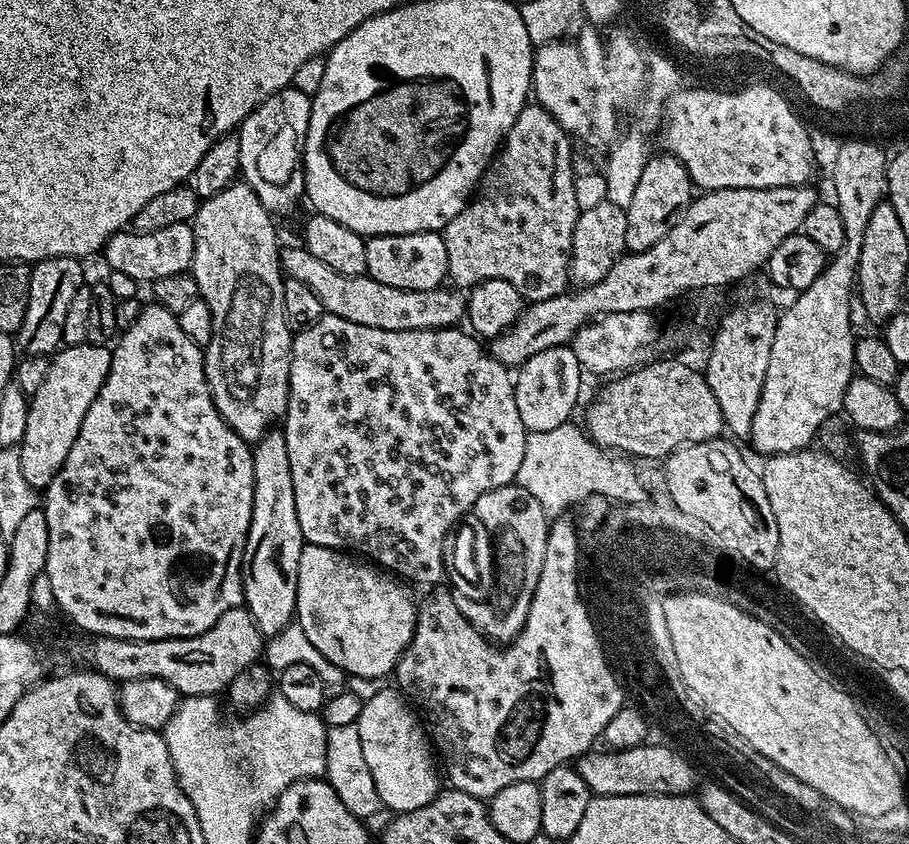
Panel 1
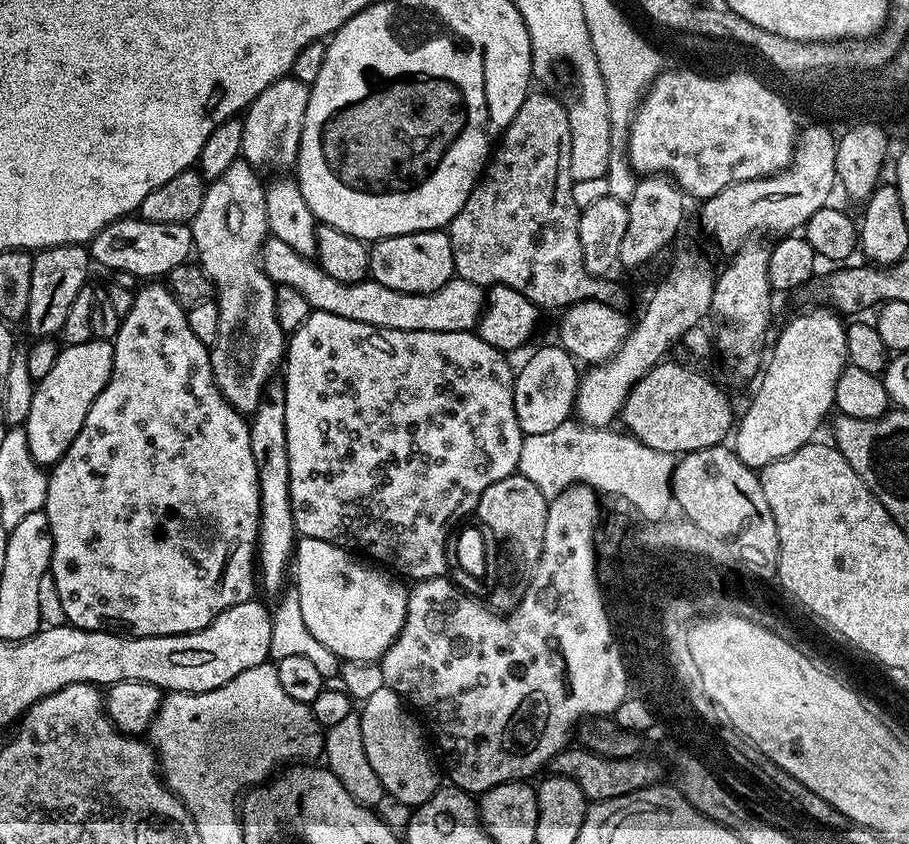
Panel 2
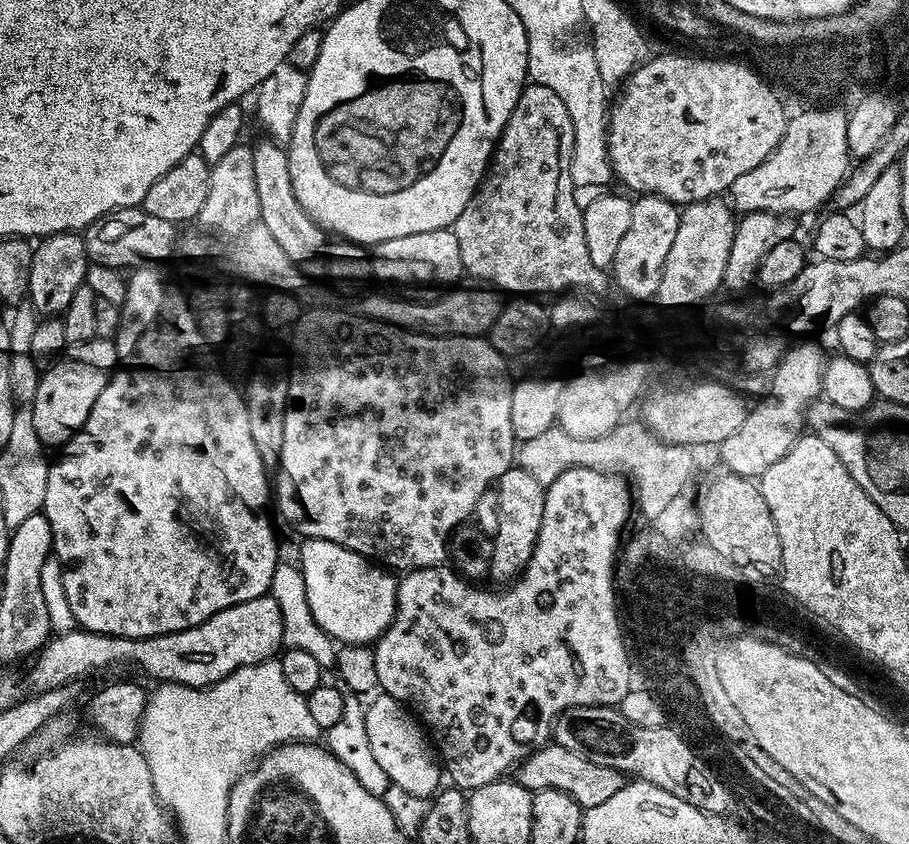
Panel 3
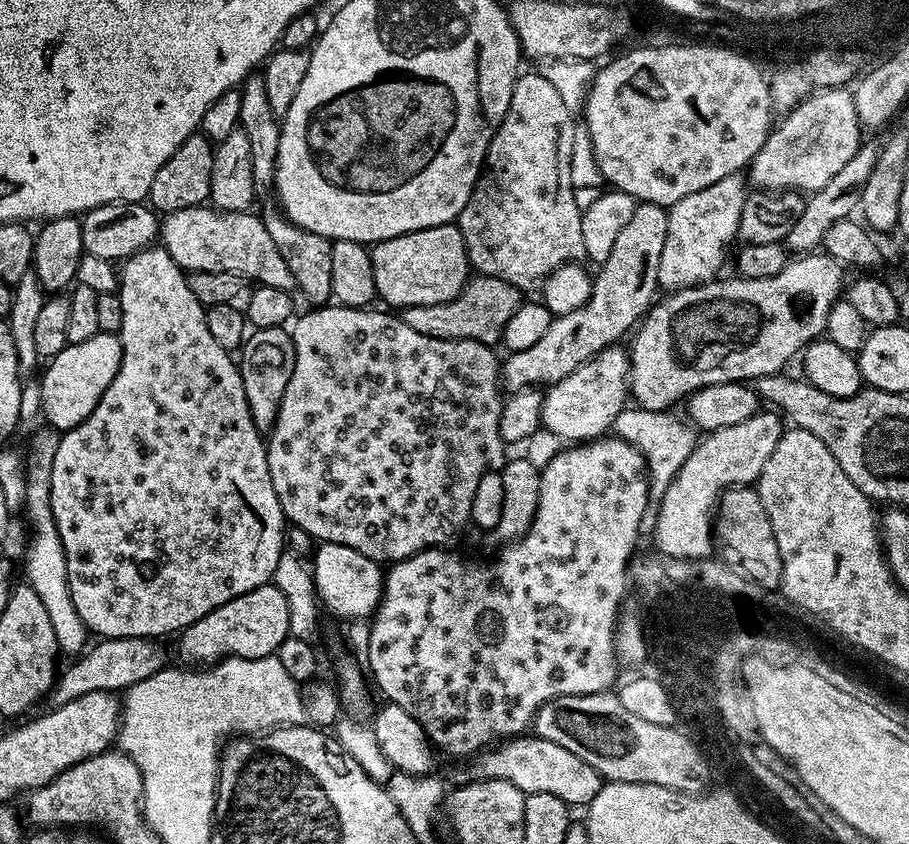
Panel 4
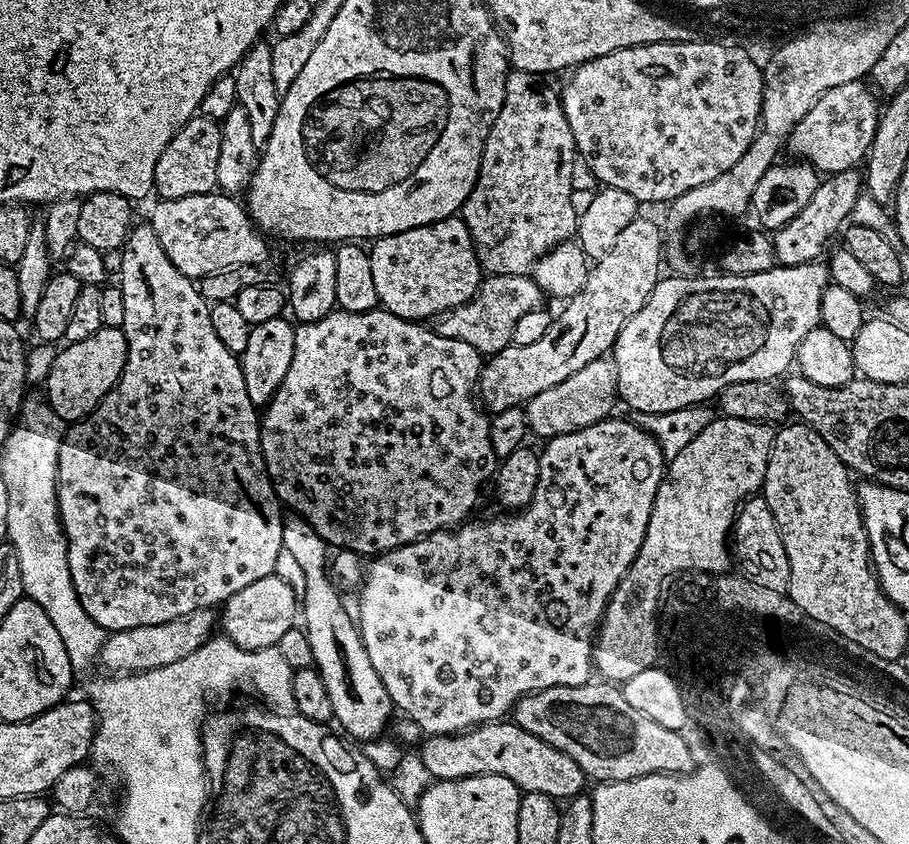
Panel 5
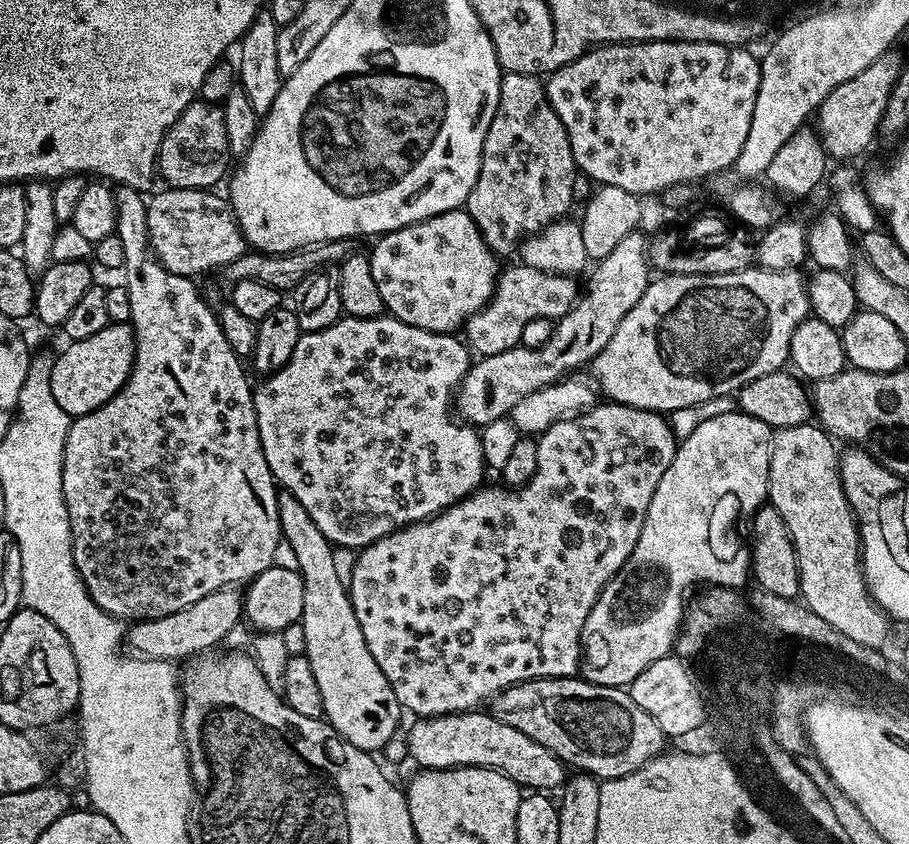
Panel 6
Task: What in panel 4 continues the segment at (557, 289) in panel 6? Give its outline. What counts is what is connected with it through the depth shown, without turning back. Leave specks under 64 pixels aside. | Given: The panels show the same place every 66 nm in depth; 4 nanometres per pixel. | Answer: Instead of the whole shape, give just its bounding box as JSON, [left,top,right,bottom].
[402,274,521,346]

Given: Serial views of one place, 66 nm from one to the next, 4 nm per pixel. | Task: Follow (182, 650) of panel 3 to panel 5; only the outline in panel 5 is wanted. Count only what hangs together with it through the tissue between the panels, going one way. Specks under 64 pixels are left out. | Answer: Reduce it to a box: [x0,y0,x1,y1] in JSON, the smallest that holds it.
[218,574,298,650]

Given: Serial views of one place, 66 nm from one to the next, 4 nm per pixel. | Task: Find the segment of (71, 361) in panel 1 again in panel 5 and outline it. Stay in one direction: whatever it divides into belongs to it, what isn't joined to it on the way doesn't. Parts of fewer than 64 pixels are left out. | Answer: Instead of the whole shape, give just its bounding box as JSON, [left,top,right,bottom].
[46,327,128,422]

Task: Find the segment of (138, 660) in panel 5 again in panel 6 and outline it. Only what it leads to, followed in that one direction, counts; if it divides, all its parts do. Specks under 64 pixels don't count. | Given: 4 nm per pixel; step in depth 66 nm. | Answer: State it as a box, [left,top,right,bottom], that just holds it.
[126,587,244,661]

